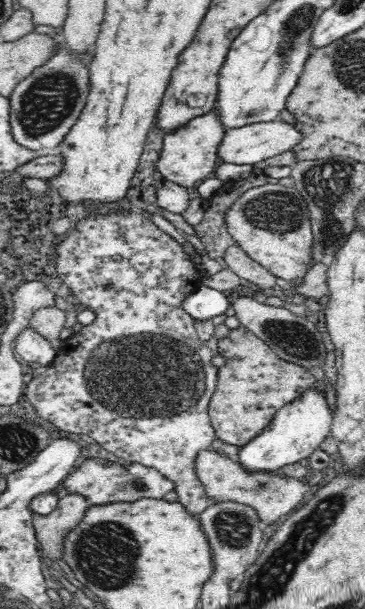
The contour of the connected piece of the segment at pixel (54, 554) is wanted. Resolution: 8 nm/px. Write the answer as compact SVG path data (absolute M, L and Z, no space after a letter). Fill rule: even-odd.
M69 492L58 502L57 508L43 518L33 510L31 516L41 550L47 558L60 561L63 538L67 536L67 530L73 530L79 524L90 505L82 494L76 492Z

